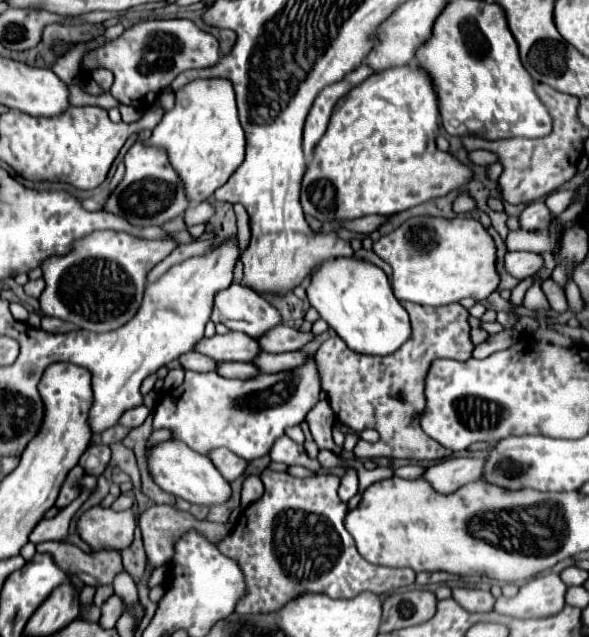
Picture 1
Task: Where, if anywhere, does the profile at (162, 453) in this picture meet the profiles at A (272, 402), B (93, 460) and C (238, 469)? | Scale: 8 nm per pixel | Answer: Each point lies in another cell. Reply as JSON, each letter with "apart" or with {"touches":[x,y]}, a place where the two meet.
{"A":{"touches":[190,447]},"B":"apart","C":{"touches":[218,470]}}

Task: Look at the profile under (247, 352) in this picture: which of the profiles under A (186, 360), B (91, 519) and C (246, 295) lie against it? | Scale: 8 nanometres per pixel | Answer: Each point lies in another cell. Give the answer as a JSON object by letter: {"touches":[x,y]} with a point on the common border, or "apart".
{"A":{"touches":[207,355]},"B":"apart","C":{"touches":[244,333]}}

